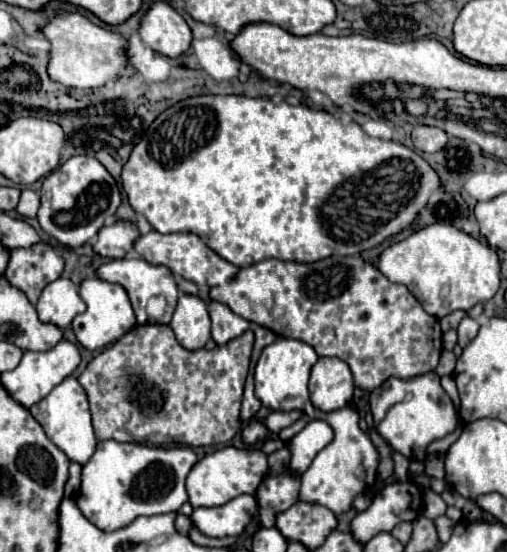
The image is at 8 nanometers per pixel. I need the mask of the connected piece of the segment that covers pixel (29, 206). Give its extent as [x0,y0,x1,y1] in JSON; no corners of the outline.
[17,190,39,218]

